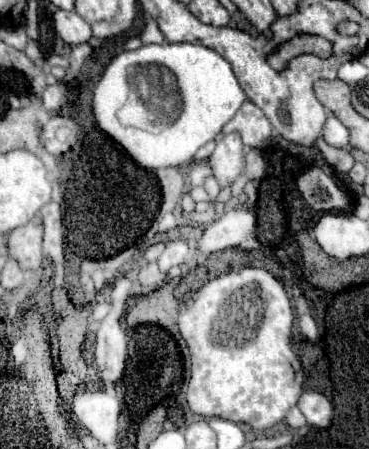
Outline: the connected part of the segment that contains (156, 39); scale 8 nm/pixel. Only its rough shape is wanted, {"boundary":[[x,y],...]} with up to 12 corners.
{"boundary":[[147,19],[143,43],[165,43],[155,19]]}

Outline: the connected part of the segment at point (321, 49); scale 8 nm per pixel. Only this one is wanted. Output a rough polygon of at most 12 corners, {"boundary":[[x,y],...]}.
{"boundary":[[299,35],[269,57],[273,67],[285,67],[303,53],[325,59],[331,43],[317,35]]}

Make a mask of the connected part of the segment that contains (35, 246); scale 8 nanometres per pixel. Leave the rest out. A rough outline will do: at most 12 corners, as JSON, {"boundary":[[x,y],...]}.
{"boundary":[[35,217],[9,233],[9,257],[21,269],[43,261],[43,225]]}

